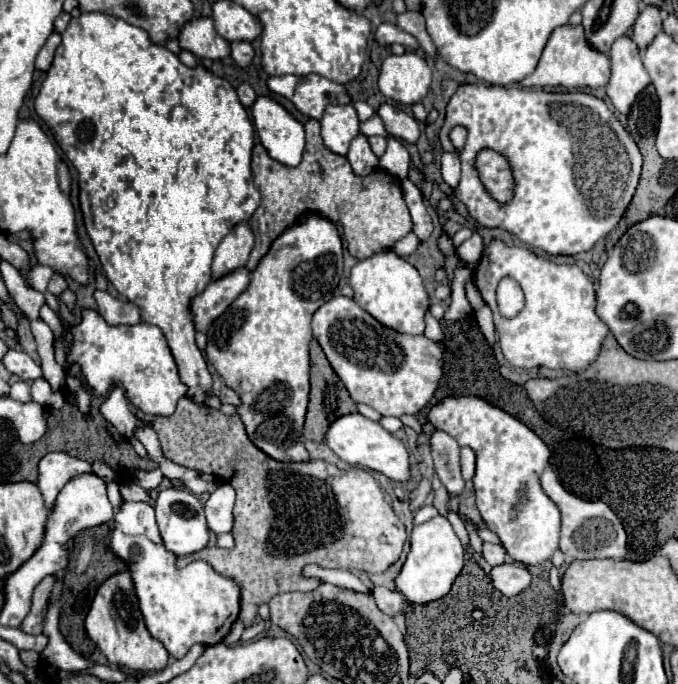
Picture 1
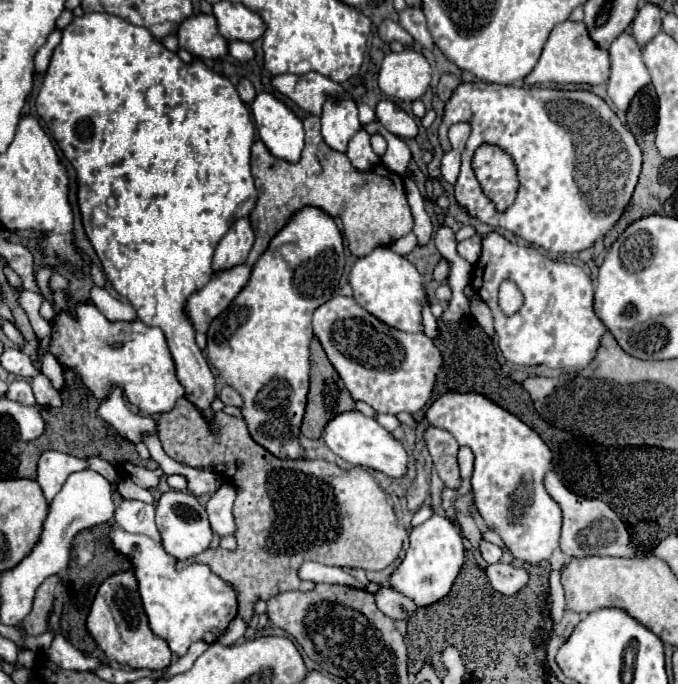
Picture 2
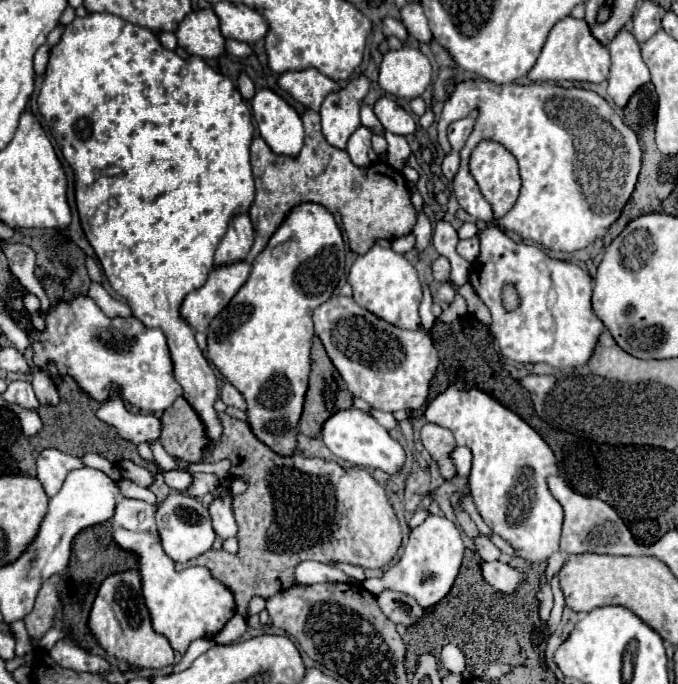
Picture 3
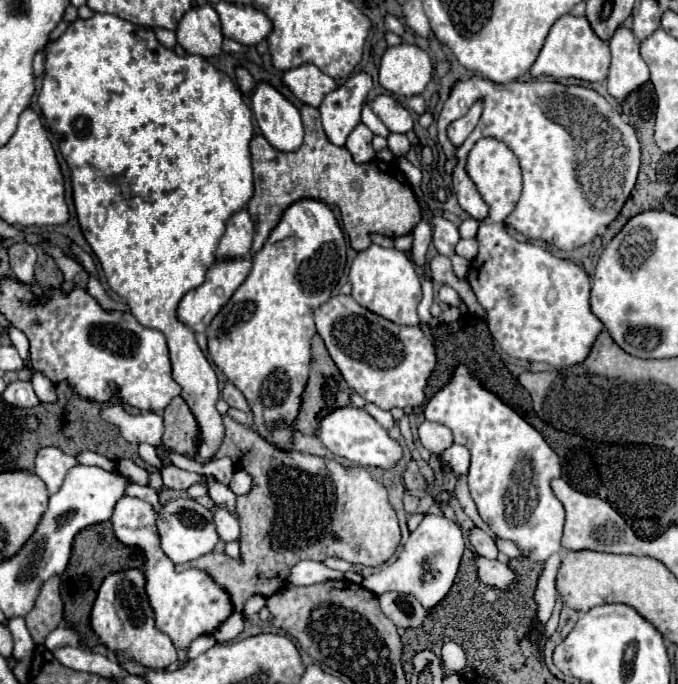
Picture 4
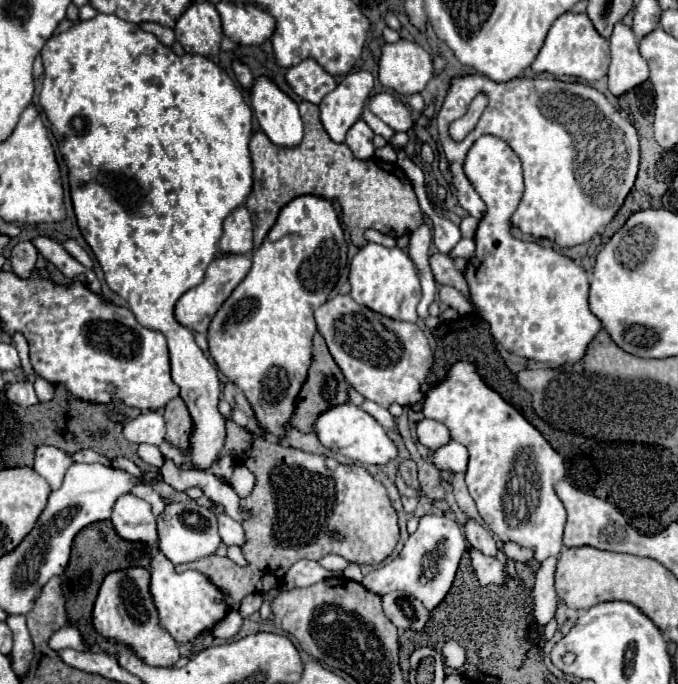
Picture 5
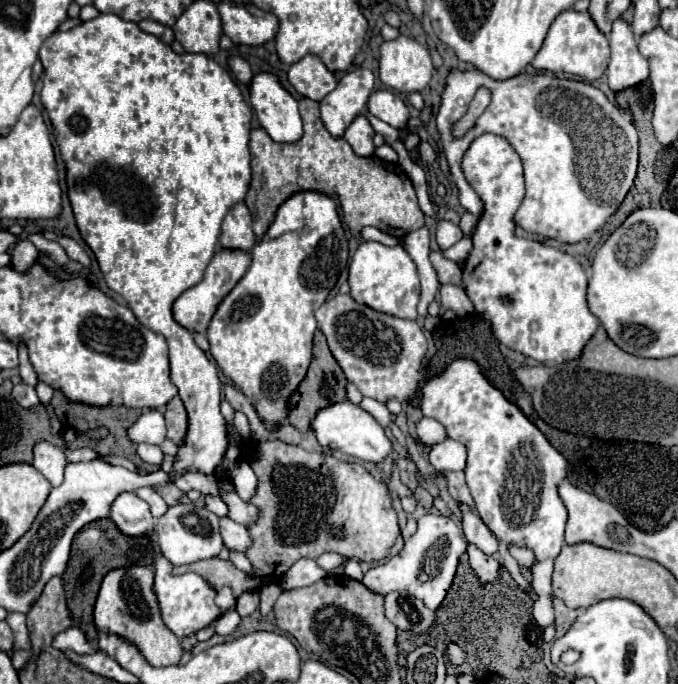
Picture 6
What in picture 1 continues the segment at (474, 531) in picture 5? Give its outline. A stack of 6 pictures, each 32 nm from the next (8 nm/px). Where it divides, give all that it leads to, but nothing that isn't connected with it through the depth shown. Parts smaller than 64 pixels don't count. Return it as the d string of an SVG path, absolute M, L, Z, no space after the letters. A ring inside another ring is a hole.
M484 544L484 560L490 564L490 566L500 566L504 564L504 558L506 558L506 552L500 544Z

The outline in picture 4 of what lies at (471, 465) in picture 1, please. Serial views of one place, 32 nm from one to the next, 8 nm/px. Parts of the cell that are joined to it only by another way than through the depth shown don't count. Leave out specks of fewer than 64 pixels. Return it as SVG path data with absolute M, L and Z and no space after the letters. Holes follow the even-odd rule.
M452 444L442 456L446 456L448 464L452 466L452 472L458 472L460 476L468 474L468 468L470 468L470 452L468 452L468 448L464 448L460 444Z

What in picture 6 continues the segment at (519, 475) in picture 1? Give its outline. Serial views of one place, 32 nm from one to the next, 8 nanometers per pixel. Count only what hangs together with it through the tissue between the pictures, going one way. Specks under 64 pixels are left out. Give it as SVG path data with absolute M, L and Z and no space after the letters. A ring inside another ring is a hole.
M454 360L440 376L432 378L422 388L422 414L438 420L448 430L448 438L466 446L466 484L476 502L480 518L490 532L506 546L516 544L530 548L536 554L536 560L556 558L564 546L564 526L568 518L564 502L556 492L556 484L566 478L568 464L564 456L550 446L544 434L520 412L520 408L508 402L502 392L482 376L474 360Z

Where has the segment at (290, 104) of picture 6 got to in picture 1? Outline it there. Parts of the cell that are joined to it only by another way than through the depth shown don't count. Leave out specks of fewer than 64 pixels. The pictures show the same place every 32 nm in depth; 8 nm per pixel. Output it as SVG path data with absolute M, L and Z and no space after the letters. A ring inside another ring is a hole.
M260 96L252 106L252 120L260 144L270 158L284 166L298 166L304 152L304 126L294 120L278 102Z

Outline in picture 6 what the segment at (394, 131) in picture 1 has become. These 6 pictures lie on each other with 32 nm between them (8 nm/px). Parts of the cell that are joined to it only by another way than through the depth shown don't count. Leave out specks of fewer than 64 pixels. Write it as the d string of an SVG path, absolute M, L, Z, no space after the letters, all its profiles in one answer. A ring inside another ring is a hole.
M390 90L372 92L370 98L368 98L368 110L376 118L380 118L386 124L390 124L392 128L398 128L398 130L408 128L408 120L410 120L408 108L402 102L402 98L396 96L394 92L390 92Z

